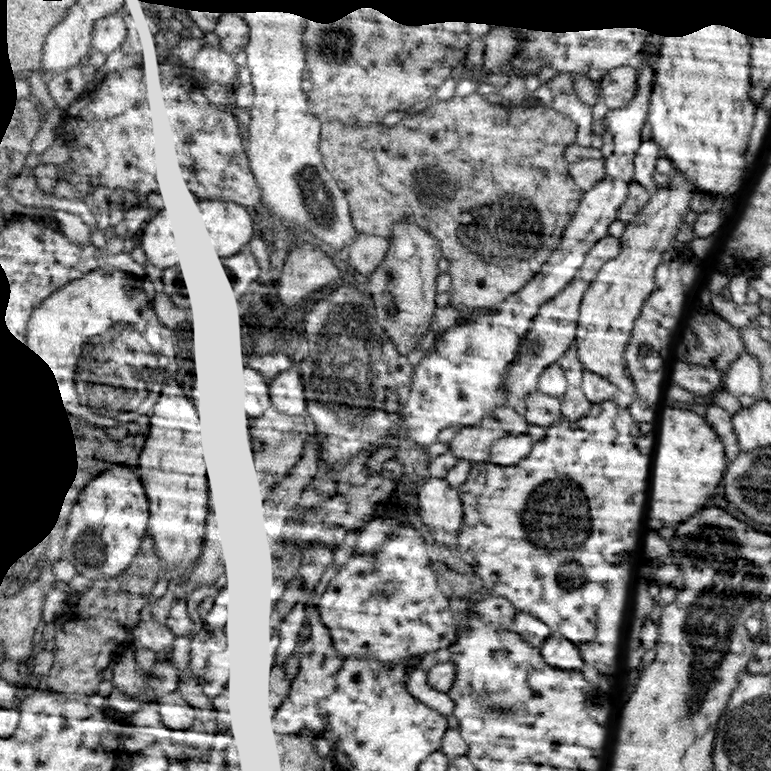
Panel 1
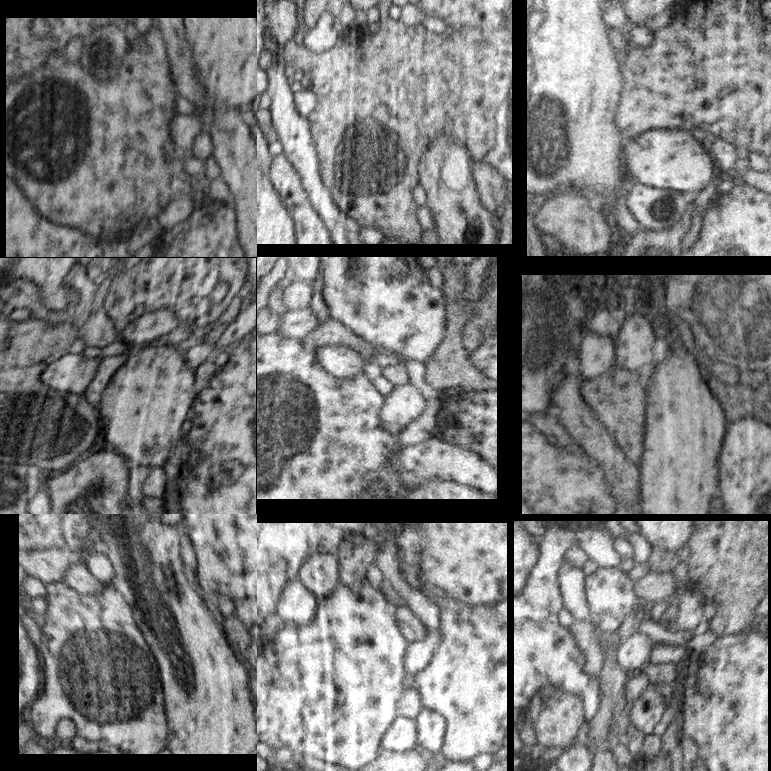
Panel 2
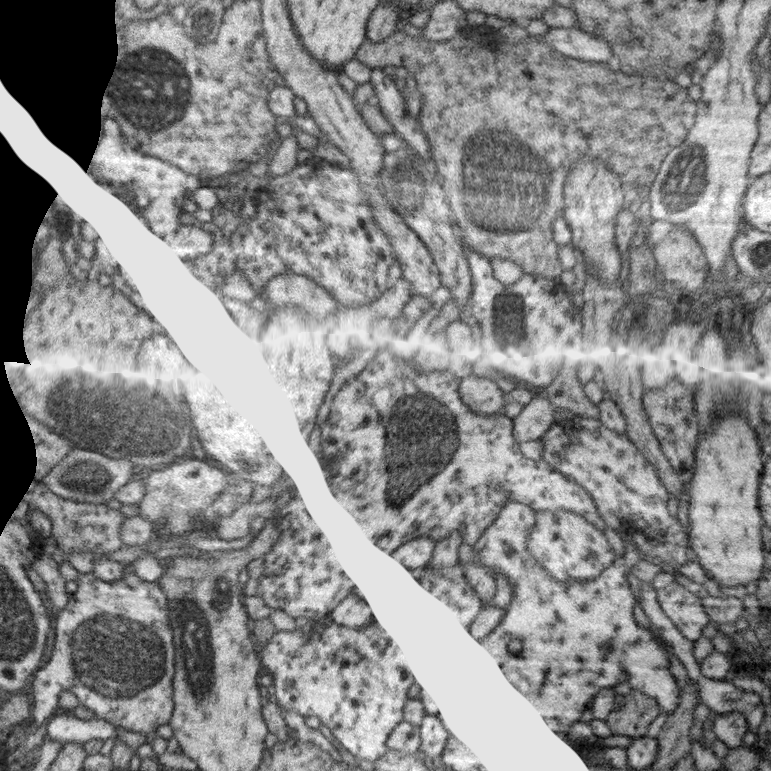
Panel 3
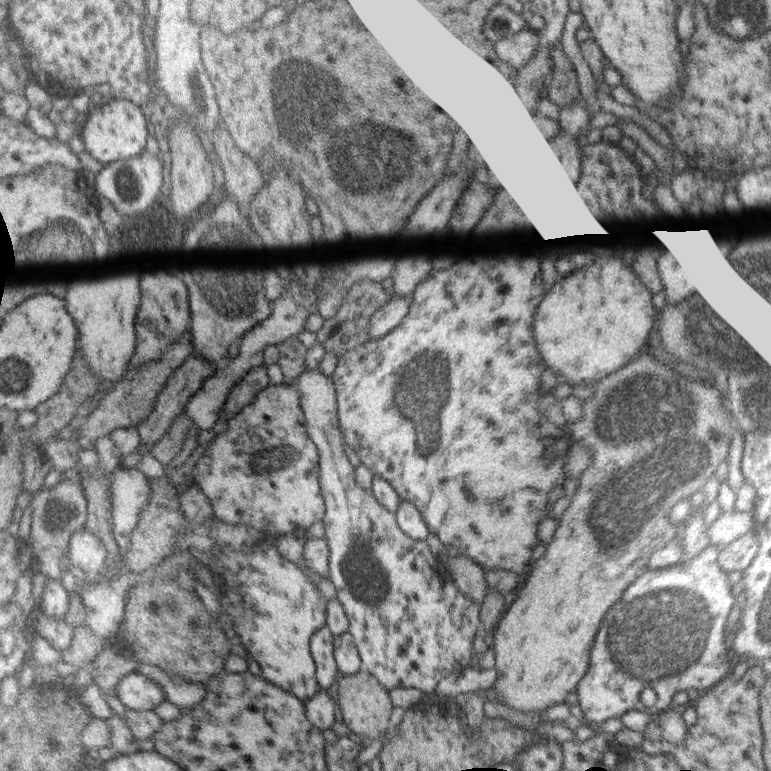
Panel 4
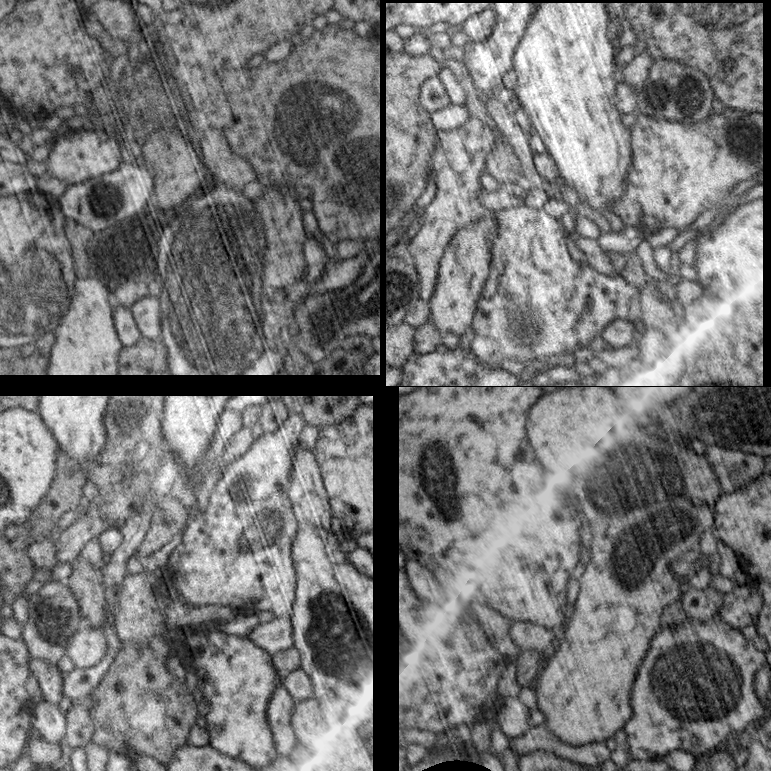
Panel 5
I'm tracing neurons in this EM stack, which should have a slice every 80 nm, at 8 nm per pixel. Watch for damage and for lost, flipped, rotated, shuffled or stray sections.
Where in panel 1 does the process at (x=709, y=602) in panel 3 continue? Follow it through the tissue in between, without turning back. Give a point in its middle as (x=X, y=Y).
(x=150, y=635)

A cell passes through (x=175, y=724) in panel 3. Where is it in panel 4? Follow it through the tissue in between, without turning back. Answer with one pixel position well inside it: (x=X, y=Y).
(x=665, y=440)

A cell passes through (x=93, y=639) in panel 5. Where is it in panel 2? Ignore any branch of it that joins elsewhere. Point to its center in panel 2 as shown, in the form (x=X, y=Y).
(x=633, y=653)

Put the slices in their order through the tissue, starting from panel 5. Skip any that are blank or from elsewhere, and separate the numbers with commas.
5, 4, 1, 2, 3

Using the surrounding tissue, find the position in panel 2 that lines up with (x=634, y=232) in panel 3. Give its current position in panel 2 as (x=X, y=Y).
(x=495, y=195)

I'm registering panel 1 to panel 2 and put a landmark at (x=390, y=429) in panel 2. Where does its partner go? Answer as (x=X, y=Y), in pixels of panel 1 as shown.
(x=447, y=519)

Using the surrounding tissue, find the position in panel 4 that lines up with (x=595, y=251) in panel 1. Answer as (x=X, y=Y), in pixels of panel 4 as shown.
(x=483, y=177)

